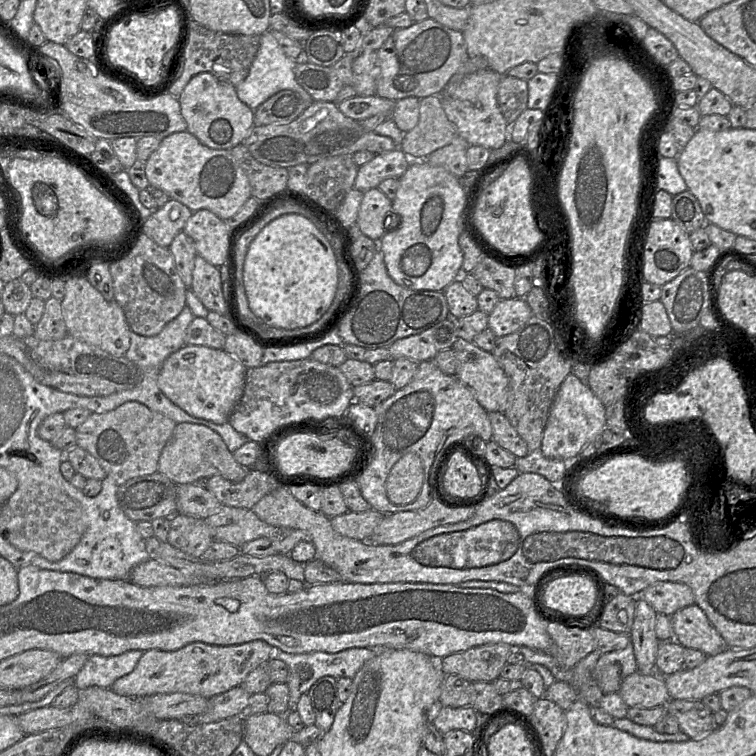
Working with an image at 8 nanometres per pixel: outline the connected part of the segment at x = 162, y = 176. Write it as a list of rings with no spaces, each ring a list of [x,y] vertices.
[[[188,131],[172,133],[162,139],[159,147],[145,162],[145,173],[150,185],[163,190],[170,198],[186,205],[192,212],[207,209],[222,220],[235,215],[251,197],[248,177],[230,150],[209,148]]]

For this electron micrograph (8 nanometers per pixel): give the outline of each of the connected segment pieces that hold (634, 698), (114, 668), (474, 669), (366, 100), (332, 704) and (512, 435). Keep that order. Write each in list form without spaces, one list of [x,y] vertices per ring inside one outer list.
[[[635,671],[622,680],[618,693],[628,707],[655,708],[670,700],[665,677]]]
[[[129,650],[116,656],[91,655],[74,678],[78,690],[92,686],[111,688],[120,677],[131,673],[143,651]]]
[[[506,643],[472,647],[443,657],[440,669],[445,675],[459,675],[470,682],[492,682],[500,677],[513,648]]]
[[[377,95],[355,96],[338,104],[338,109],[355,121],[363,121],[377,114],[391,117],[396,101],[381,98]]]
[[[324,676],[307,691],[316,717],[314,724],[322,733],[331,728],[335,714],[343,704],[338,698],[336,683],[336,678]]]
[[[489,412],[488,417],[492,425],[492,440],[494,442],[516,457],[525,457],[529,454],[527,444],[504,413]]]

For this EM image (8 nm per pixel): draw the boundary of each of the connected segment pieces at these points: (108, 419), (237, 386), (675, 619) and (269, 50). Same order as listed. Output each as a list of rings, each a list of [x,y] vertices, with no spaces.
[[[126,402],[105,413],[91,413],[76,430],[76,444],[95,457],[107,476],[120,486],[136,477],[158,472],[161,452],[176,427],[170,418],[154,412],[144,404]]]
[[[185,345],[164,361],[157,385],[171,402],[189,415],[224,424],[243,395],[246,371],[247,368],[224,349]]]
[[[693,604],[682,608],[671,616],[671,620],[674,640],[685,648],[700,650],[707,656],[728,649],[723,637],[698,605]]]
[[[271,30],[263,33],[260,36],[260,46],[247,77],[235,87],[238,98],[249,108],[255,110],[274,94],[282,90],[291,90],[298,93],[306,104],[311,105],[314,100],[295,79],[295,64],[295,60],[286,56],[283,52]]]

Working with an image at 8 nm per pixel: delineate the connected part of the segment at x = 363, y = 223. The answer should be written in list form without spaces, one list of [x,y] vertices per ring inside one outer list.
[[[377,187],[364,192],[356,224],[359,230],[372,240],[384,234],[384,218],[391,212],[392,201]]]

